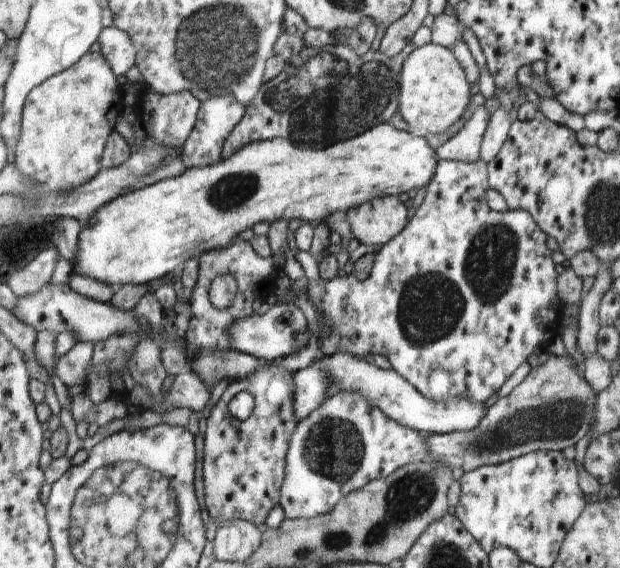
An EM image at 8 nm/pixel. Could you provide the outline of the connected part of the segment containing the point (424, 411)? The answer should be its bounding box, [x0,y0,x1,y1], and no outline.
[326,351,488,435]

